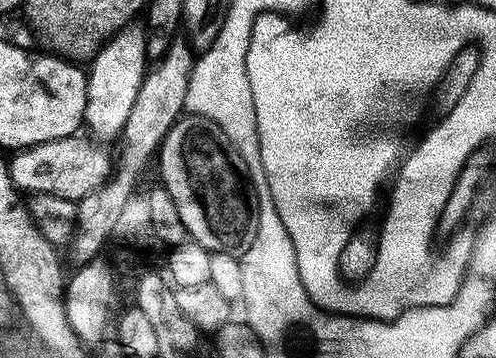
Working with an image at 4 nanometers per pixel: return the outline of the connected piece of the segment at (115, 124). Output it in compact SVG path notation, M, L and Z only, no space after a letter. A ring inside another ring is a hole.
M130 24L120 34L105 43L101 53L92 59L89 75L89 99L85 113L85 126L98 134L96 137L116 139L124 133L127 120L131 120L131 108L139 100L139 92L145 83L147 67L151 60L147 56L147 30L144 25Z

